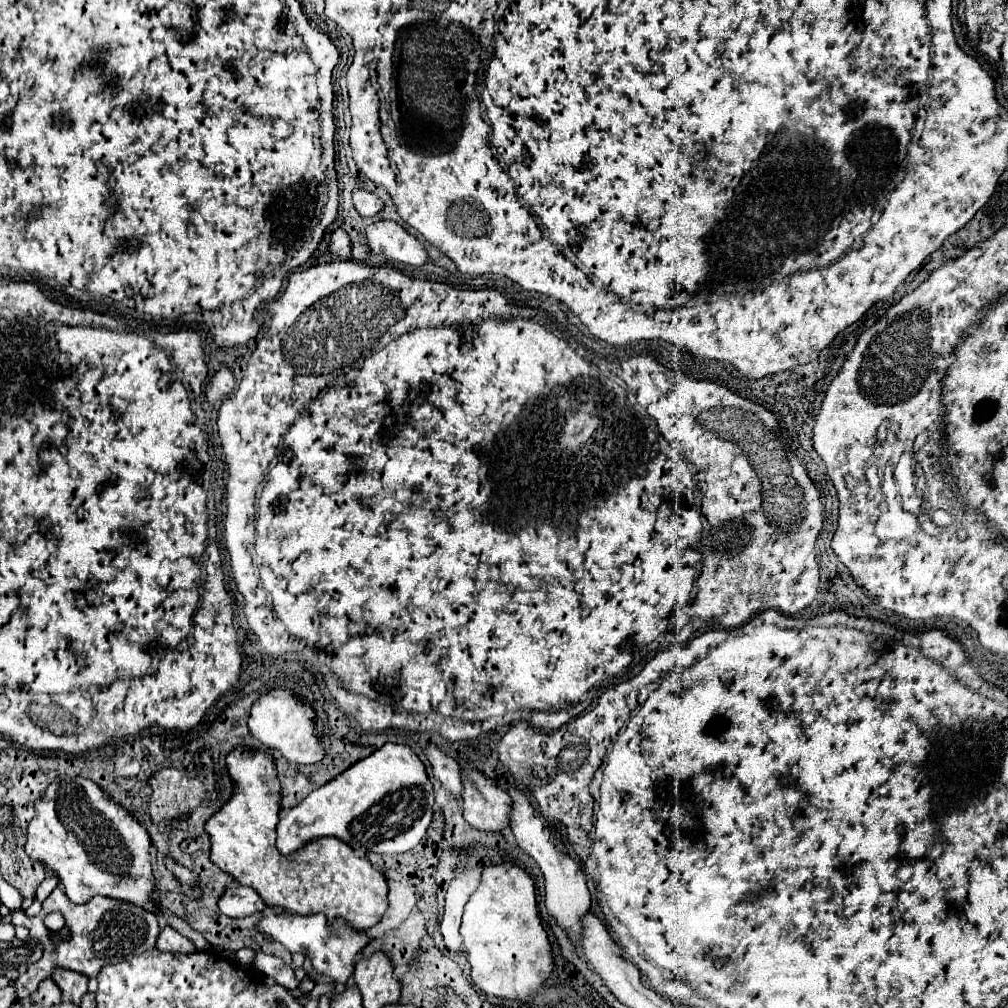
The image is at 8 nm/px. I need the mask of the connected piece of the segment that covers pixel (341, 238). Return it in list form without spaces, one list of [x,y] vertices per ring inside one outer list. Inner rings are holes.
[[[337,228],[331,234],[329,250],[331,250],[331,254],[335,254],[335,256],[339,256],[343,260],[349,260],[351,258],[351,238],[349,238],[349,234],[343,228]]]

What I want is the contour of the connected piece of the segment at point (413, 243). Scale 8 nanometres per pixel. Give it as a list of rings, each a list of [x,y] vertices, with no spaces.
[[[379,220],[367,226],[367,240],[375,254],[383,254],[389,260],[411,266],[423,266],[427,262],[423,244],[393,220]]]

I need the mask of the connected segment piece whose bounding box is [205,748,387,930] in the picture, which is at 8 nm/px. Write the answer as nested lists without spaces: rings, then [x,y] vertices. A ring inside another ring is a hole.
[[[235,748],[225,756],[227,774],[233,782],[233,794],[231,798],[217,810],[207,822],[205,832],[209,834],[211,850],[209,860],[219,866],[223,872],[231,874],[239,884],[251,886],[259,892],[259,896],[269,906],[283,906],[285,910],[293,914],[317,914],[323,912],[327,920],[333,920],[335,916],[341,916],[347,924],[351,924],[355,930],[369,930],[381,920],[381,914],[387,910],[387,882],[381,872],[377,872],[369,860],[357,858],[343,840],[323,836],[315,838],[303,848],[299,848],[291,856],[283,856],[275,846],[275,826],[279,820],[281,810],[281,784],[277,780],[277,768],[275,758],[261,750],[241,750]]]

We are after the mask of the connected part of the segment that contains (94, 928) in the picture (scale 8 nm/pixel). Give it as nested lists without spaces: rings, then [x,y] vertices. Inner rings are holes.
[[[59,886],[47,896],[47,900],[43,902],[43,908],[37,916],[29,918],[23,910],[15,910],[11,914],[11,922],[13,922],[13,926],[29,928],[31,936],[37,940],[43,940],[43,946],[45,946],[43,958],[39,962],[31,964],[27,968],[27,972],[15,980],[15,990],[17,990],[19,1000],[29,996],[39,986],[39,980],[51,978],[53,968],[69,968],[69,970],[75,970],[79,974],[85,974],[87,978],[95,978],[105,964],[117,964],[123,960],[131,960],[133,956],[153,948],[157,942],[159,930],[161,930],[159,918],[145,908],[139,908],[131,902],[113,900],[107,896],[93,896],[87,904],[75,906],[67,900],[65,892]],[[53,910],[59,910],[65,918],[65,926],[71,928],[71,940],[61,942],[59,948],[55,948],[51,944],[51,940],[47,936],[47,928],[43,924],[45,914],[49,914]]]

